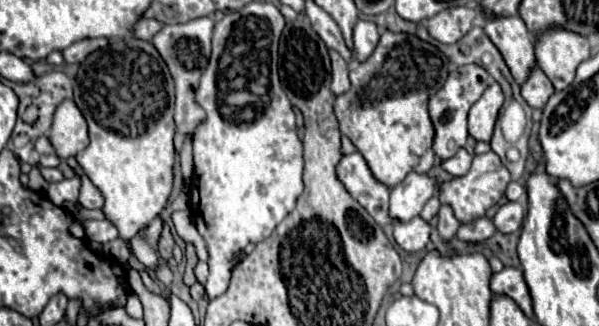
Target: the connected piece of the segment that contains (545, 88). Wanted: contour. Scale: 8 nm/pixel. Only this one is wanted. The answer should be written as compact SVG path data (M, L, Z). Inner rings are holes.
M535 67L531 71L531 77L521 85L523 99L527 101L527 105L531 105L535 109L541 109L553 93L555 93L555 89L553 89L551 81L539 67Z

